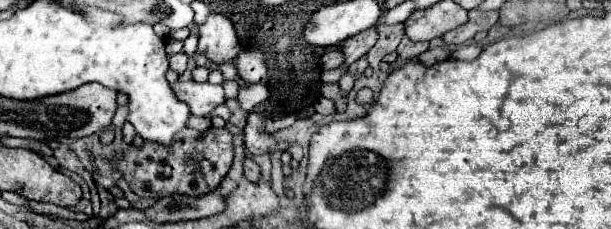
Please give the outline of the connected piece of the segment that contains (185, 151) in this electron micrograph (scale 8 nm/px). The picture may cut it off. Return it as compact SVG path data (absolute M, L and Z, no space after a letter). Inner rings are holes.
M184 128L168 146L152 140L144 140L140 148L132 144L120 158L112 162L112 166L124 176L134 194L158 200L170 194L204 196L206 192L212 192L228 174L232 156L232 134L226 128L208 128L204 132Z

